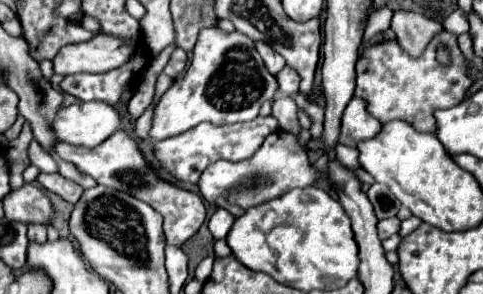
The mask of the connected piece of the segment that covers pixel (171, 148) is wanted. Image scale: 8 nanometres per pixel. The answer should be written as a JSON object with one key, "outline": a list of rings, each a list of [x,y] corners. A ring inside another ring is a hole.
{"outline":[[[257,117],[249,123],[233,123],[233,125],[209,125],[209,123],[201,123],[177,137],[169,137],[163,139],[159,143],[155,143],[153,147],[153,155],[157,157],[157,161],[161,163],[161,169],[165,169],[171,177],[175,177],[177,181],[183,183],[193,183],[197,185],[199,175],[203,173],[203,169],[219,159],[229,159],[229,161],[243,161],[249,159],[257,147],[263,143],[263,139],[277,131],[277,119],[275,117]]]}

